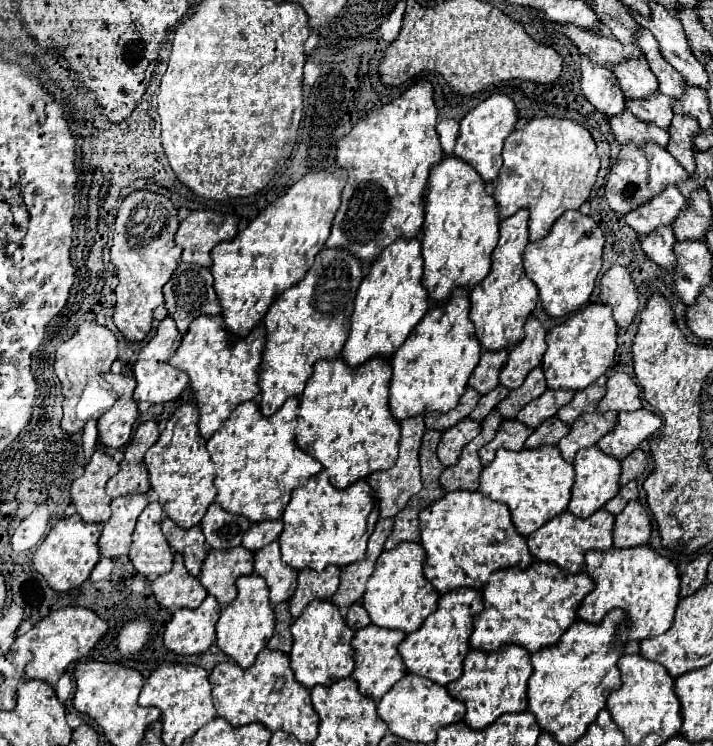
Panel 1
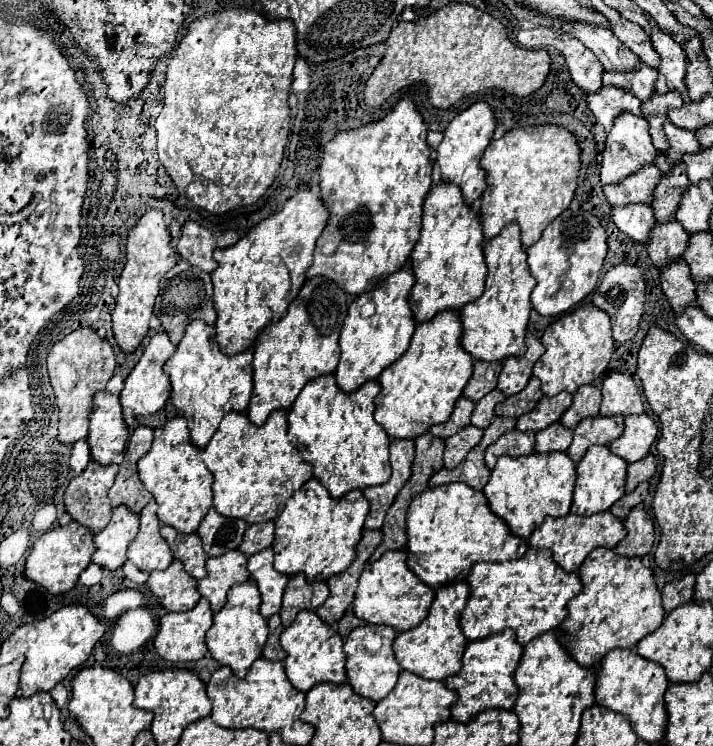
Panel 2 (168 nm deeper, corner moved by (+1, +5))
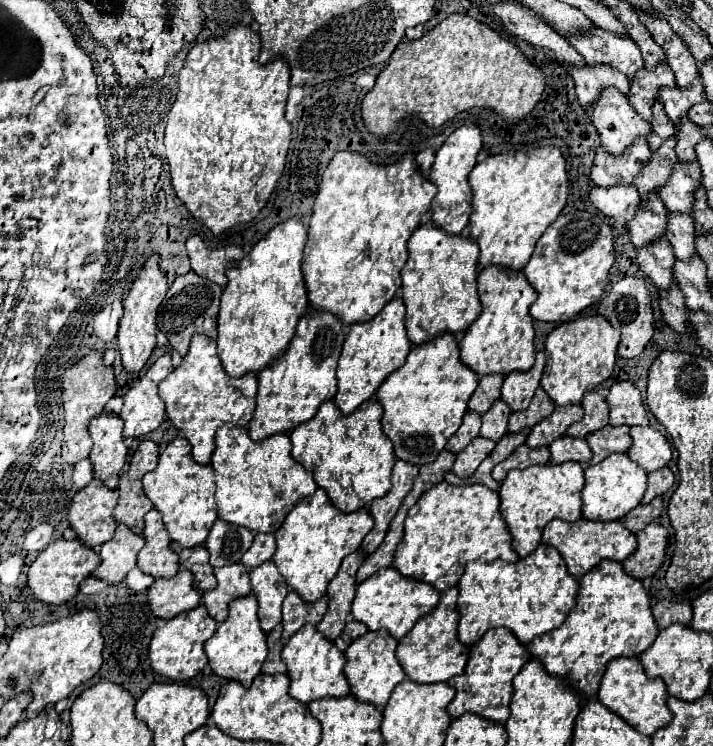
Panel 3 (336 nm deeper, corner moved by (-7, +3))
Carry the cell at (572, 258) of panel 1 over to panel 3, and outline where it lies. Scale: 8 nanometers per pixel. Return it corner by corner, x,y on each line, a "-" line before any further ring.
576,214
558,216
536,242
536,250
522,270
538,298
530,316
540,322
570,322
588,306
596,304
608,284
608,270
614,264
612,230
602,220
584,220

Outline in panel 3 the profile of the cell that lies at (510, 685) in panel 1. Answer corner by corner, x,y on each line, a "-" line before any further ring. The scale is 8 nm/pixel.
490,628
472,648
464,674
454,676
448,684
456,690
454,700
446,706
450,718
458,718
466,712
478,714
486,720
504,724
508,720
510,698
512,698
512,678
528,662
528,650
512,636
508,628

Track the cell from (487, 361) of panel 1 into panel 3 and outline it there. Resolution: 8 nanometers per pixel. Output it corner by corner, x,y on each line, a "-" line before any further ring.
490,374
488,378
480,378
476,392
468,400
468,410
484,414
490,410
490,406
500,398
500,388
502,388
504,376
502,374

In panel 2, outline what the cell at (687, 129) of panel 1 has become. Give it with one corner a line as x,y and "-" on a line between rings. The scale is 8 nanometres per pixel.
668,92
664,96
656,94
656,96
652,96
652,100
644,102
644,118
650,124
652,142
656,144
656,148
660,152
666,152
670,148
670,142
664,134
664,124
668,120
668,110
670,108
680,108
682,104
684,104
684,100
678,92

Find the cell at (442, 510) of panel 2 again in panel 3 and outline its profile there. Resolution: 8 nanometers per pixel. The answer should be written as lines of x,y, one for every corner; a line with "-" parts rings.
440,482
426,490
408,510
404,538
394,554
394,568
402,576
416,578
442,592
458,584
464,568
456,566
464,566
470,560
490,562
496,558
506,562
518,560
512,548
512,534
500,516
498,492
480,484
452,486

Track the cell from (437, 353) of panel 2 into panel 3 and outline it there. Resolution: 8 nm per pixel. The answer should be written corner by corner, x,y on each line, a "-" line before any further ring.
436,338
428,346
412,346
406,364
392,372
376,392
376,400
384,410
382,430
392,440
396,458
414,466
434,462
448,438
460,428
478,380
460,362
456,338

